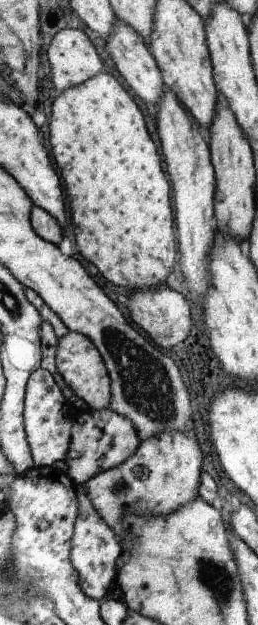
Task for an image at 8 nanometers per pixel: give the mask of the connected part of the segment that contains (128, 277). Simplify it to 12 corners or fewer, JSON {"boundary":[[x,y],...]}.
{"boundary":[[110,75],[56,97],[50,144],[80,254],[154,287],[170,183]]}

